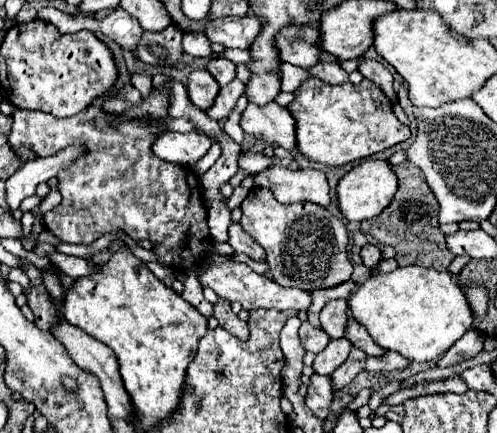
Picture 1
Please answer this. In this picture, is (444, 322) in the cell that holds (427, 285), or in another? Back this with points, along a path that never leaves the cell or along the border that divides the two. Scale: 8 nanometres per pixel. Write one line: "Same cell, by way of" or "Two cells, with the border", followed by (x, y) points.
Same cell, by way of (437, 304)

